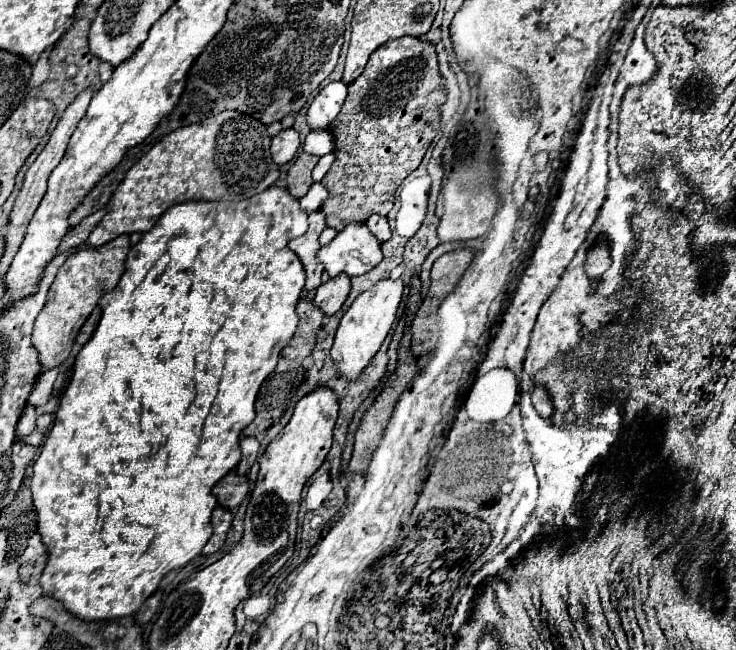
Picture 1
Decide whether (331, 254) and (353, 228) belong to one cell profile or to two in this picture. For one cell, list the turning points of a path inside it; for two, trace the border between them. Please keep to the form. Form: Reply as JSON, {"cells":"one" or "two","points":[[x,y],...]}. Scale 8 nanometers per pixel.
{"cells":"one","points":[[344,241]]}

